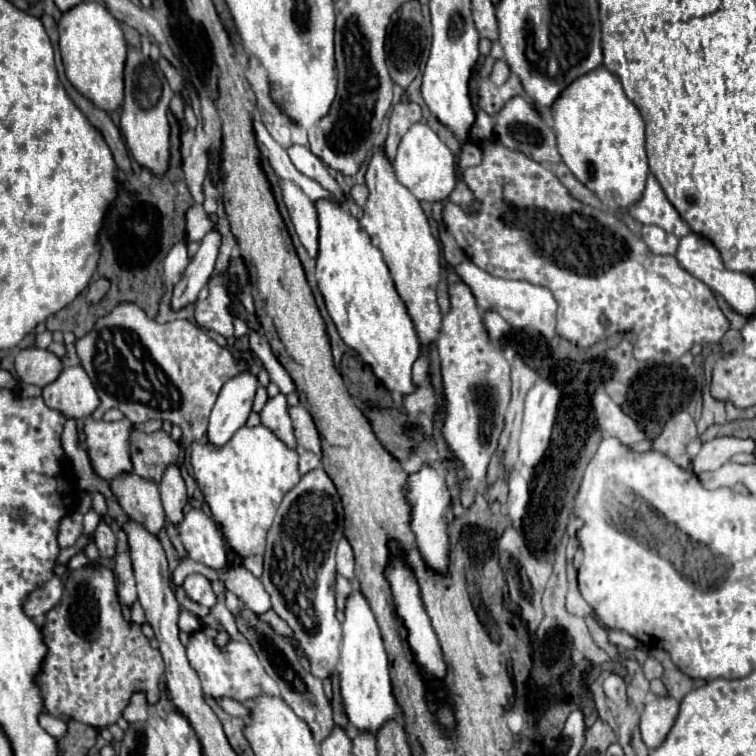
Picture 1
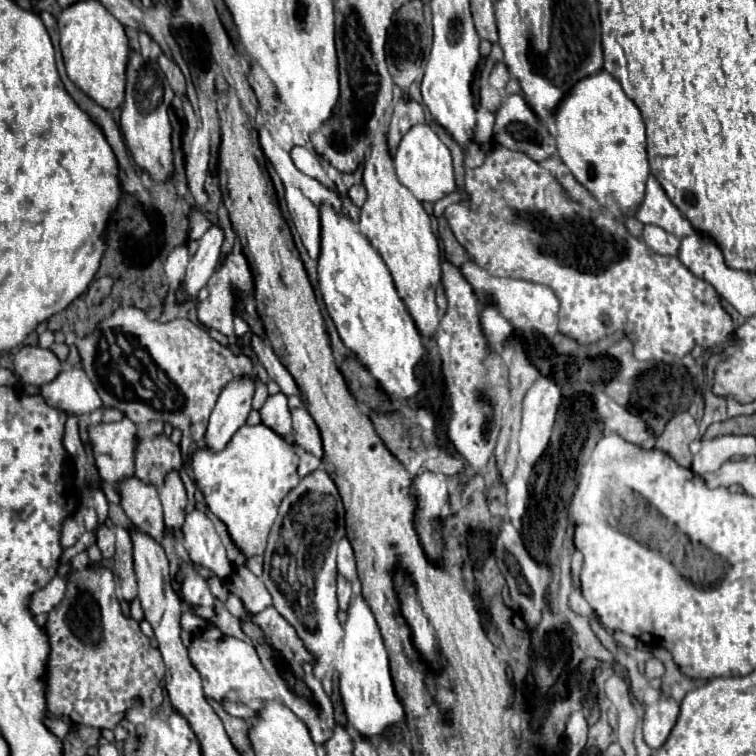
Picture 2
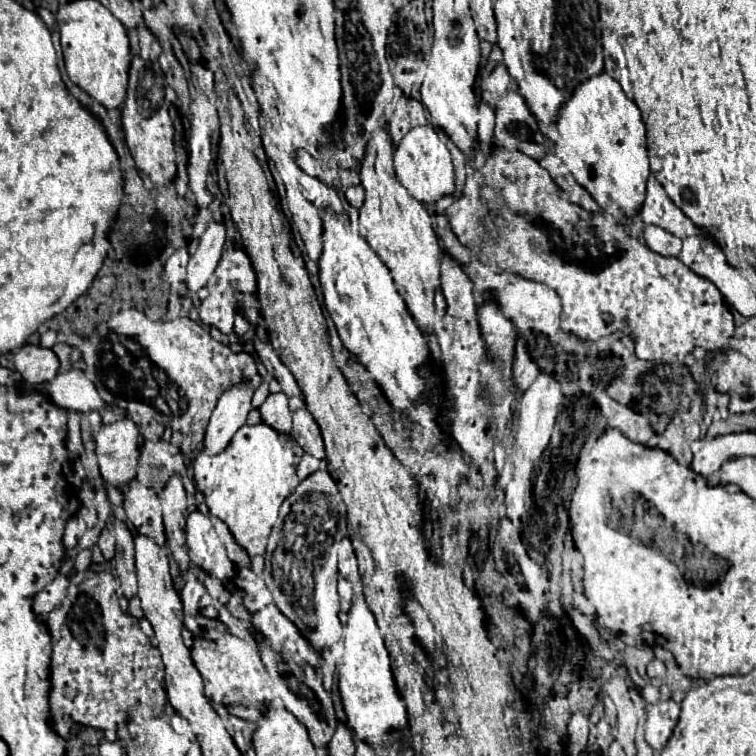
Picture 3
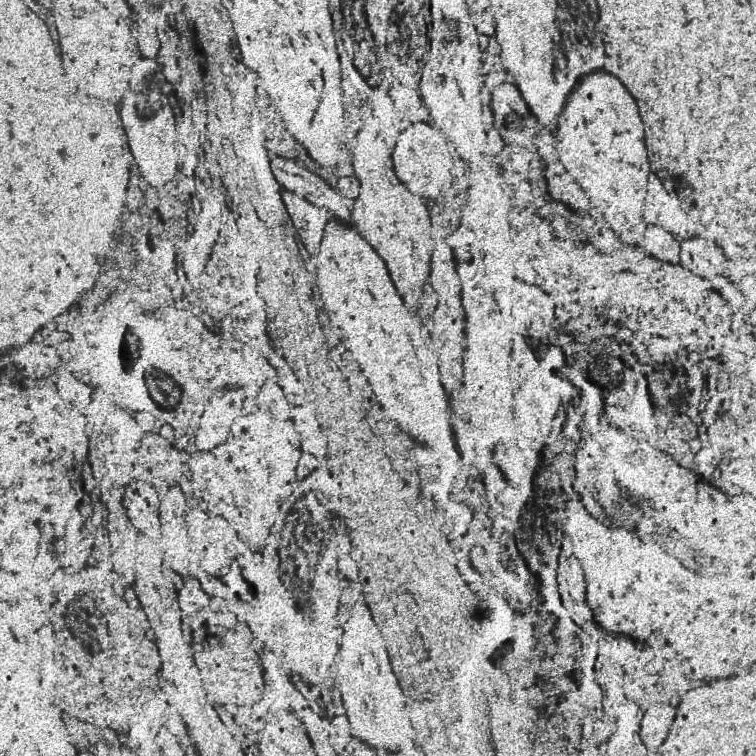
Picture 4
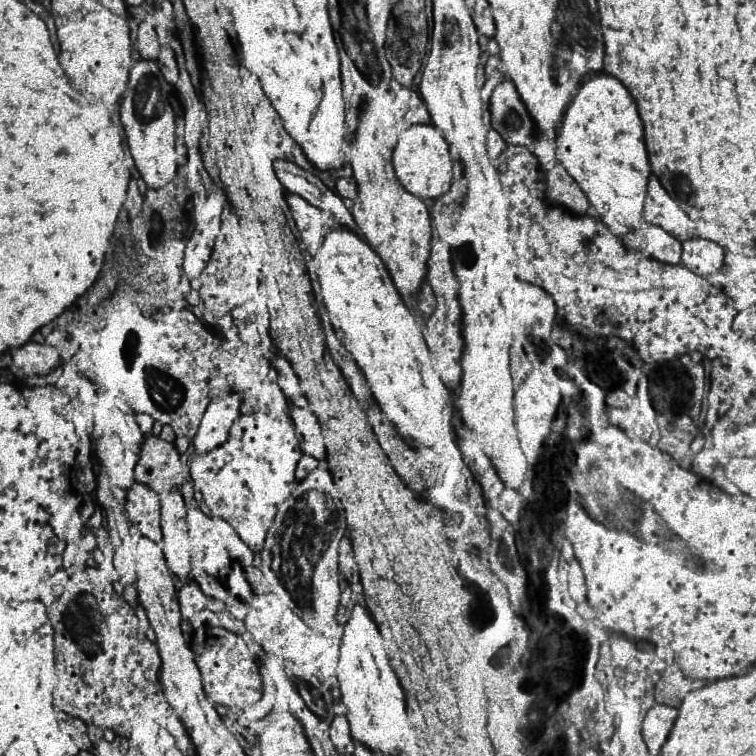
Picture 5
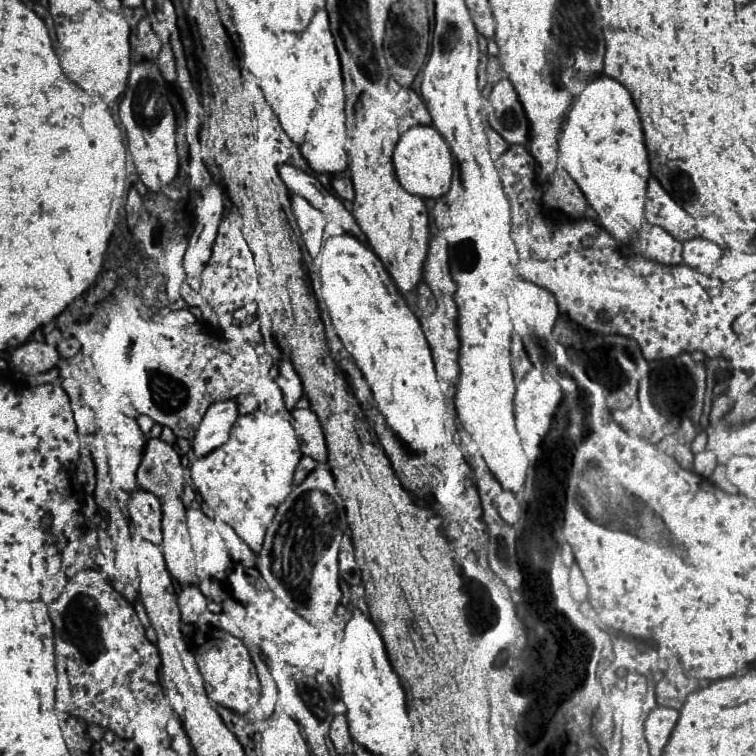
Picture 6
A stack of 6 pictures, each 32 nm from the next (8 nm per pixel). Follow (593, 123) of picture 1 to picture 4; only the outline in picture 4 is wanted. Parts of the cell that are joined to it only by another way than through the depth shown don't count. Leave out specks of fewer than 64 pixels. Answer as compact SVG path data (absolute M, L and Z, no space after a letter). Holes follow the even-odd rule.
M606 72L586 80L568 100L556 132L558 144L554 140L554 156L590 196L604 220L618 232L638 226L650 162L640 110L620 80Z

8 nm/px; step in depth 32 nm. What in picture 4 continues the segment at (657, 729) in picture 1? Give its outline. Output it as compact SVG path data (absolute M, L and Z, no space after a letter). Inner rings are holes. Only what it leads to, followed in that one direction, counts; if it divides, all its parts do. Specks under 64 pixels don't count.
M674 702L652 704L646 710L646 716L642 720L642 738L654 754L660 750L660 746L668 738L676 716L678 716L678 706Z

